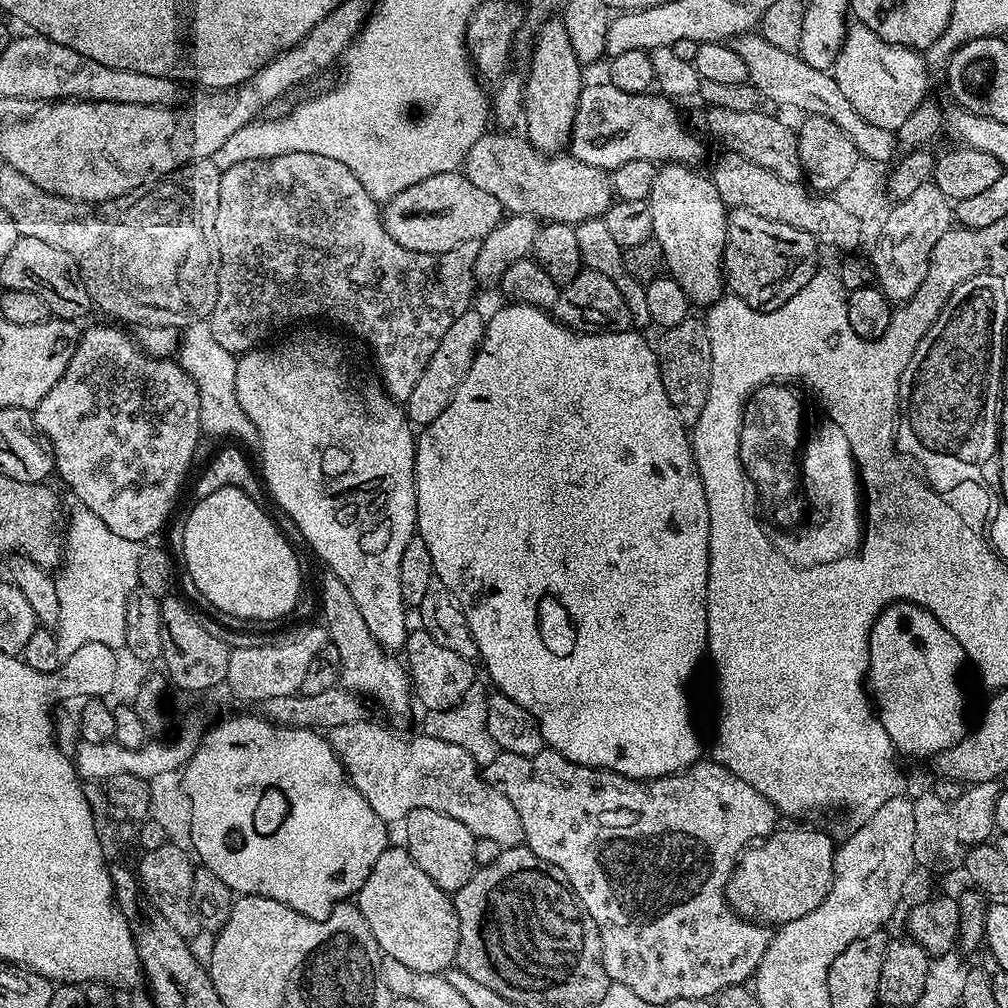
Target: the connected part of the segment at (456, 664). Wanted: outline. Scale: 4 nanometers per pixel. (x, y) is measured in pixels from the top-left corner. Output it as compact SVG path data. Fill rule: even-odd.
M422 626L409 631L406 642L402 649L402 660L408 670L408 679L412 682L412 691L415 699L418 701L419 707L424 710L450 710L456 704L459 704L466 690L470 689L473 681L477 679L478 674L475 670L473 661L462 658L462 654L454 654L454 650L446 650L446 646L434 642L434 638L430 638L430 634Z

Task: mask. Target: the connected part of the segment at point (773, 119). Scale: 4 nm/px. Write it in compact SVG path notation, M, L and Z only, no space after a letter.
M709 107L704 116L707 132L721 144L721 149L741 155L742 158L762 166L765 170L790 183L801 183L804 167L798 152L798 132L795 127L783 124L776 116L765 110L747 112L746 110L726 110Z

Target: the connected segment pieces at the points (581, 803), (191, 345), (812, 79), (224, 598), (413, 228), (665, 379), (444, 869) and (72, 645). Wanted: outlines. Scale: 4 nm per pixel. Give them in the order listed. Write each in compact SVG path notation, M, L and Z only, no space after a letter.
M545 750L533 756L510 754L499 751L494 762L482 768L482 775L490 786L502 790L510 802L514 802L514 810L518 810L518 818L522 818L524 844L538 858L558 866L562 874L572 883L574 894L586 906L590 918L594 918L594 926L598 926L598 934L602 942L602 962L606 966L606 974L613 984L627 986L634 990L642 1002L654 1002L657 1006L667 1006L674 998L712 998L716 993L726 990L735 984L751 981L756 974L756 968L762 962L762 954L766 954L770 932L763 923L751 918L742 918L728 904L728 879L736 868L745 848L753 842L759 842L766 836L777 831L778 813L776 807L754 786L742 782L738 774L711 759L704 758L699 762L684 768L681 772L673 772L671 776L660 776L656 780L631 780L628 776L619 776L617 772L609 772L607 768L591 768L575 764L565 758L560 752Z
M199 320L189 328L183 329L178 349L178 362L186 370L186 374L190 374L194 378L194 386L198 386L201 433L215 438L229 436L232 439L229 441L239 442L245 449L259 449L260 432L250 422L250 418L246 418L246 410L242 410L242 406L238 406L237 357L233 352L225 350L220 343L217 343L208 320Z
M745 34L731 41L734 50L746 62L748 79L760 91L761 97L772 104L781 104L784 108L797 108L800 114L809 116L825 116L836 126L841 127L850 137L850 142L860 151L861 157L874 159L891 165L898 156L898 141L895 132L882 126L874 126L874 122L866 122L854 106L850 106L850 98L842 94L842 86L838 86L835 75L831 71L814 70L795 52L778 50L778 46L770 46L766 38L759 34Z
M221 486L213 492L204 492L201 500L188 512L188 517L184 520L184 564L188 567L188 576L192 579L192 584L217 608L220 612L225 612L228 616L237 616L240 620L280 620L287 612L292 612L296 608L296 603L300 600L300 560L296 557L296 552L292 549L292 544L280 533L280 528L260 509L260 504L252 496L247 496L240 486Z
M460 170L434 174L434 178L426 178L402 190L402 194L394 194L382 208L384 228L398 246L431 256L454 250L467 240L483 240L505 216L498 198L474 186L474 182Z
M689 318L678 322L678 326L663 329L664 336L656 348L656 357L660 359L662 386L666 390L666 398L670 398L670 406L678 410L678 418L686 426L694 425L702 414L702 406L706 406L706 394L710 394L710 334L708 325L703 319Z
M410 810L402 821L404 827L403 847L407 848L410 858L422 866L426 878L434 882L442 891L455 894L470 882L476 873L477 864L474 858L474 844L477 838L458 818L450 818L450 814L442 814L438 810Z
M68 492L63 495L62 500L66 511L66 529L61 562L54 578L59 606L59 622L54 631L58 642L58 656L63 662L89 642L110 646L115 652L126 646L126 605L130 594L139 587L138 563L146 546L143 541L121 538L114 534L102 518L94 514L77 495Z

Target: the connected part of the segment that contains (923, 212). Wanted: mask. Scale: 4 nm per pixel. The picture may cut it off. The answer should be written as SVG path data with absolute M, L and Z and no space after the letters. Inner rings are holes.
M932 180L891 207L881 234L873 241L872 256L870 255L875 281L891 303L907 303L914 296L925 281L929 256L934 246L949 231L953 222L953 203Z

